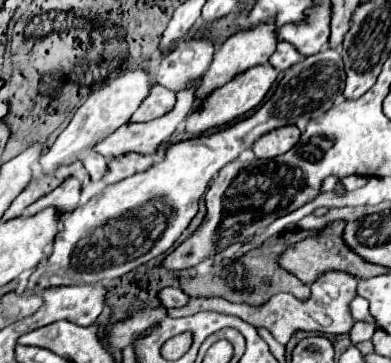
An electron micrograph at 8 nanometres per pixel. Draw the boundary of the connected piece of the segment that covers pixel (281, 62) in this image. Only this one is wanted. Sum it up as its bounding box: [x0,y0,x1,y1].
[270,40,300,70]

